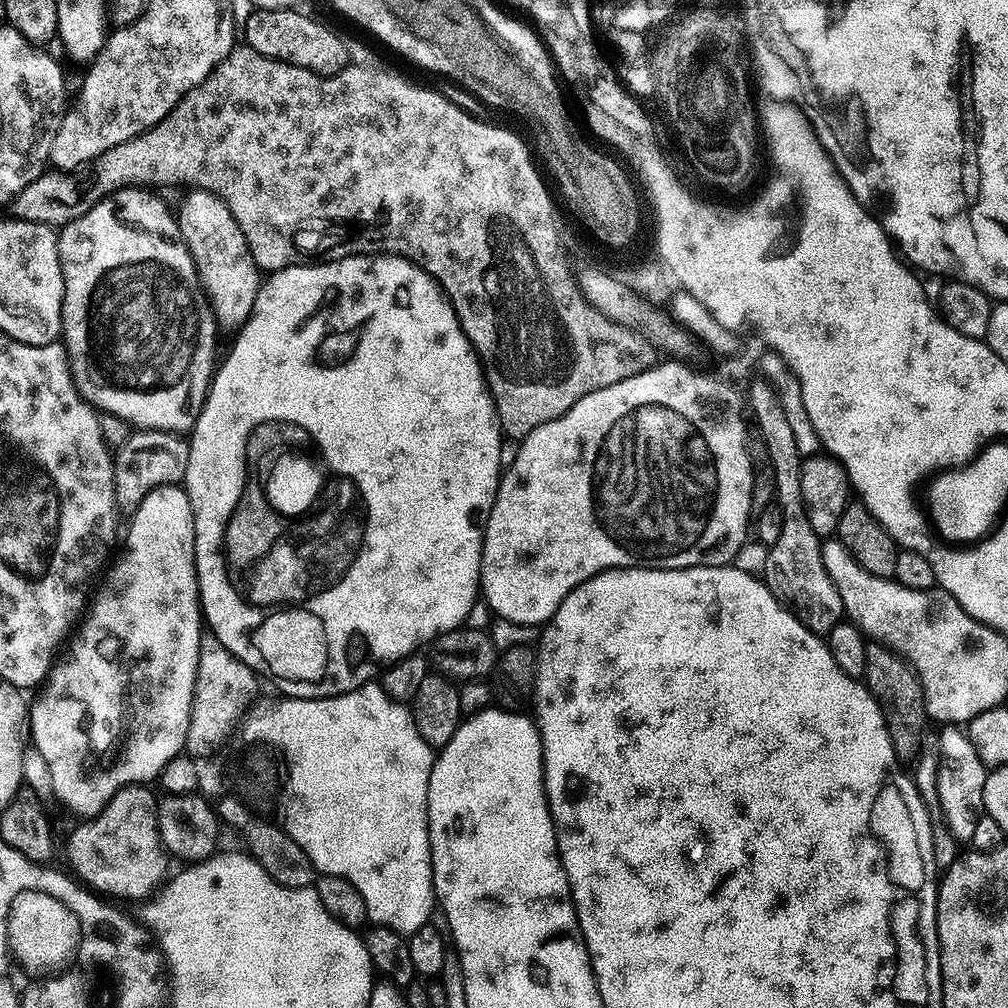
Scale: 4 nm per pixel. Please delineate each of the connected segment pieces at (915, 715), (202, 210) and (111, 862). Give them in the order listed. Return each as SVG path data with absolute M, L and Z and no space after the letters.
M868 642L862 679L882 710L882 718L888 727L892 745L896 748L896 755L901 758L911 757L921 743L920 730L926 721L924 687L916 677L915 670L899 652L893 652L888 645Z
M192 190L181 202L180 212L178 208L175 218L196 264L196 272L216 315L217 325L221 329L239 329L254 310L254 300L258 298L258 290L262 286L262 273L246 246L246 238L238 222L234 222L234 214L230 214L220 196L215 196L213 192Z
M131 784L118 790L118 794L114 794L114 798L106 802L106 806L98 815L91 817L87 822L80 822L80 825L69 834L68 845L64 848L65 854L68 855L67 867L71 875L91 891L108 898L115 898L117 901L144 902L165 883L169 875L170 857L160 837L160 827L156 817L158 796L155 796L150 789L148 784Z

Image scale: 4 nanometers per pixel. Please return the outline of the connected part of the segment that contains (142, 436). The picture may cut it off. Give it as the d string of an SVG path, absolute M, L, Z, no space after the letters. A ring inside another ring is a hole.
M141 429L135 431L121 448L115 449L114 459L117 505L124 510L135 510L150 490L183 481L188 465L188 440L179 433Z

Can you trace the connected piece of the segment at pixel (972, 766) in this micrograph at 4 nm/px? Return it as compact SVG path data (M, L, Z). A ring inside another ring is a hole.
M946 724L939 730L938 800L942 802L942 812L956 841L970 842L974 838L974 826L984 812L982 790L986 786L989 769L982 762L982 758L978 758L978 750L974 750L974 742L970 742L963 727Z

